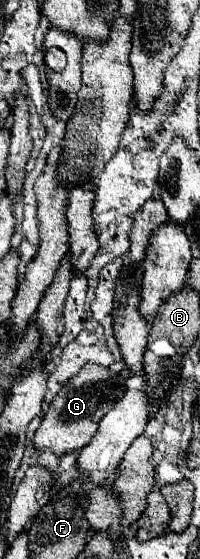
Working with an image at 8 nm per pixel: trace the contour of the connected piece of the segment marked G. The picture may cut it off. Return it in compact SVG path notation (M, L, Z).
M86 363L78 375L74 375L66 387L52 399L50 409L42 417L42 423L34 435L34 447L42 451L52 451L64 455L72 449L82 449L90 443L92 435L98 429L98 421L116 405L116 399L122 399L126 393L126 381L120 373L110 371L108 367Z

